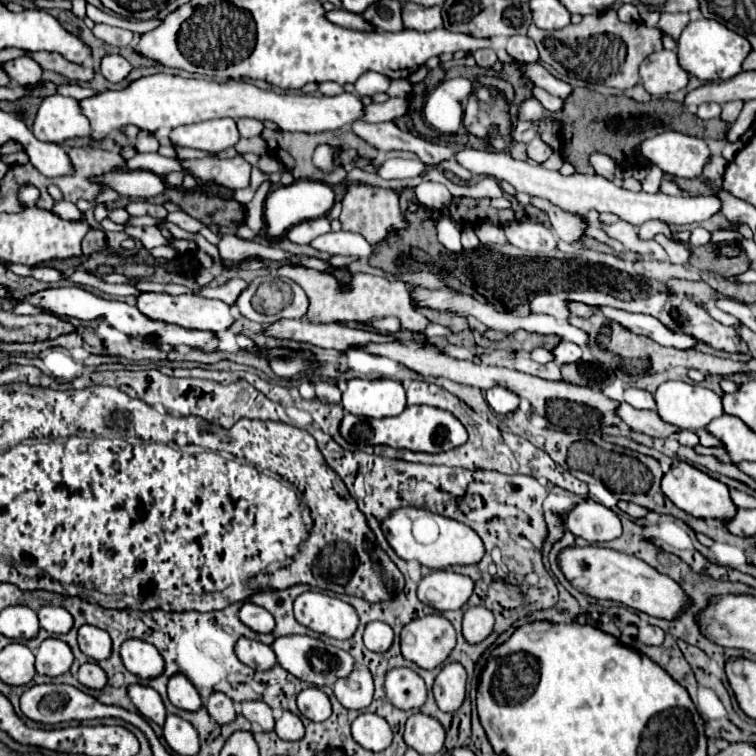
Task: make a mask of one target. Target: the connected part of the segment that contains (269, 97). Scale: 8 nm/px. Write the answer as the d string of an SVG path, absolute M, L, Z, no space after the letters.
M156 73L132 81L120 91L100 91L80 101L80 111L88 117L92 127L92 139L100 141L112 131L124 125L136 125L146 131L174 129L180 125L200 123L216 117L252 117L260 121L274 121L282 131L322 133L336 131L362 117L362 103L352 93L340 93L336 97L326 95L288 95L260 89L252 83L228 79L224 83L210 79L184 79L180 75Z

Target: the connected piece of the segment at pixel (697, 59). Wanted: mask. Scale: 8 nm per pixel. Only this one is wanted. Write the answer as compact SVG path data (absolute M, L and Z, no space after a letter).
M696 19L686 25L678 39L678 59L682 69L686 69L690 75L700 77L704 81L726 81L740 73L744 59L752 51L748 39L738 35L736 31L730 31L722 23L716 23L714 19Z

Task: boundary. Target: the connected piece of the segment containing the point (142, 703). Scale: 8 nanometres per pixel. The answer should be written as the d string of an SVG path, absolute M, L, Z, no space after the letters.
M132 685L128 689L128 695L132 699L132 703L136 705L136 709L140 711L142 717L162 725L164 719L166 719L166 707L160 699L160 695L152 689L152 687L146 687L146 685Z

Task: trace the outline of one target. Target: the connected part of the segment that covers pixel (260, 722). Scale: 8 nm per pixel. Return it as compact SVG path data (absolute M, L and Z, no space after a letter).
M244 701L240 703L240 713L262 731L274 731L274 715L272 709L264 701Z

